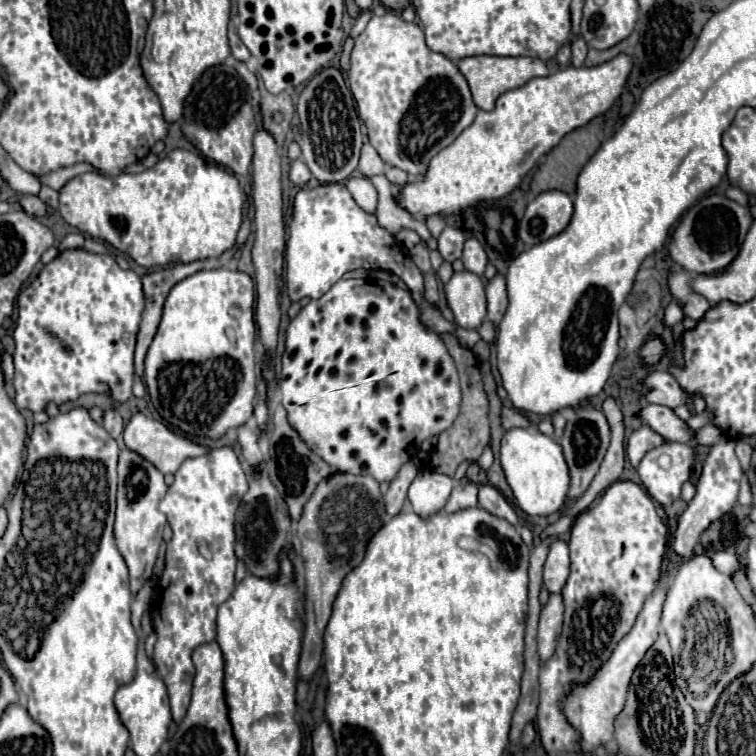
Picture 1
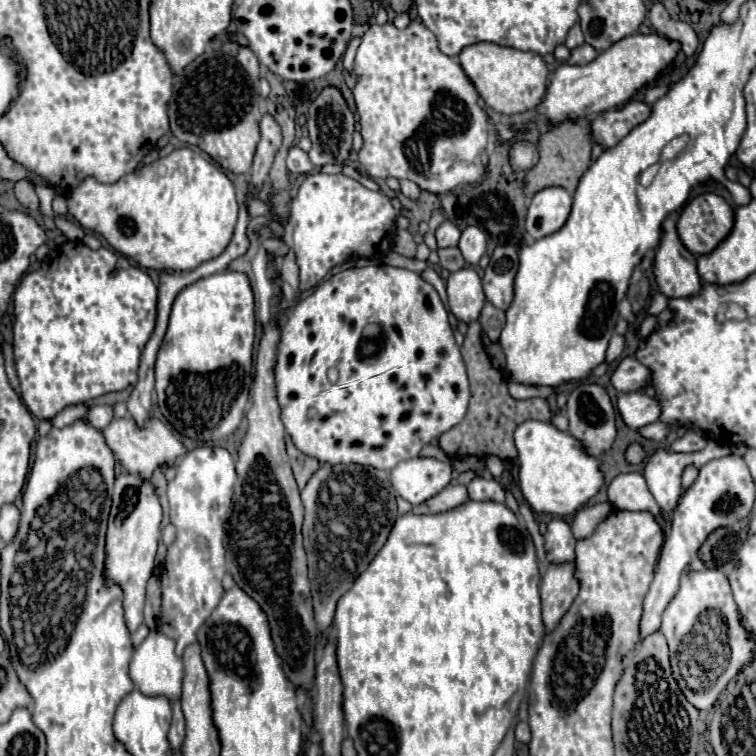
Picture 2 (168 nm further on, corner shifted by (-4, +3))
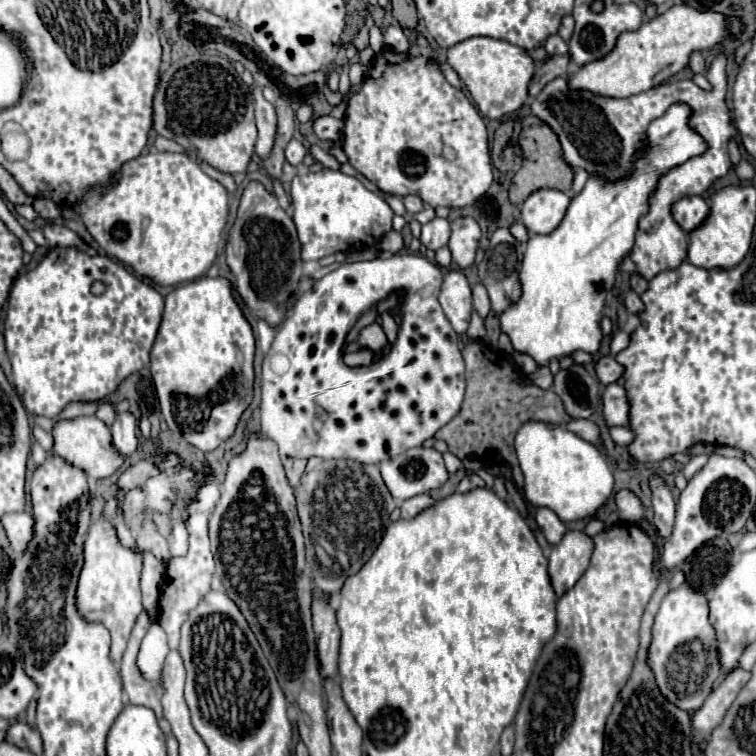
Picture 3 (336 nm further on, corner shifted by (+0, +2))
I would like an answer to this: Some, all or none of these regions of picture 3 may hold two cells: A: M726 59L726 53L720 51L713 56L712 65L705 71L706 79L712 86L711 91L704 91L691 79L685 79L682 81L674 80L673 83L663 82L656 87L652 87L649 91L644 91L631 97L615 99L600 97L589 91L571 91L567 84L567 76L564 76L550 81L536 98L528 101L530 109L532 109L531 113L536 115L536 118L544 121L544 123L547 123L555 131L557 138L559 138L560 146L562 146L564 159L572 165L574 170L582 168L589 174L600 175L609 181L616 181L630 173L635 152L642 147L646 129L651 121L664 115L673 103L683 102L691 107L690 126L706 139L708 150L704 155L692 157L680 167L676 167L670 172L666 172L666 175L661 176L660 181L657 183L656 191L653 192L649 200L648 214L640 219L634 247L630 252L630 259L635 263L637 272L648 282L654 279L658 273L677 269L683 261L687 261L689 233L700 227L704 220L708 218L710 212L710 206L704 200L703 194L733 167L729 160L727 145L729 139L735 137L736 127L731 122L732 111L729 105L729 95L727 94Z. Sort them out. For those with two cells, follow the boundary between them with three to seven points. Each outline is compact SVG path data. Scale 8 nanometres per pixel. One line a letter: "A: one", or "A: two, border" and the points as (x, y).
A: two, border (702, 196), (697, 194), (683, 196), (671, 207), (672, 219), (688, 234)

